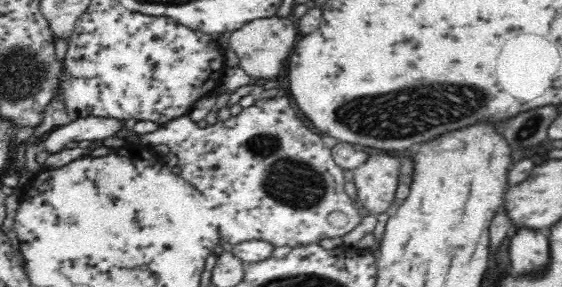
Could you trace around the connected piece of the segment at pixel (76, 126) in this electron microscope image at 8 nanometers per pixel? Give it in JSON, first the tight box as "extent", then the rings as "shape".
{"extent":[40,117,125,153],"shape":[[[86,117],[86,119],[76,119],[70,125],[57,126],[56,131],[52,131],[40,144],[48,153],[58,153],[70,141],[102,141],[108,137],[114,137],[125,128],[124,120],[108,117]]]}

